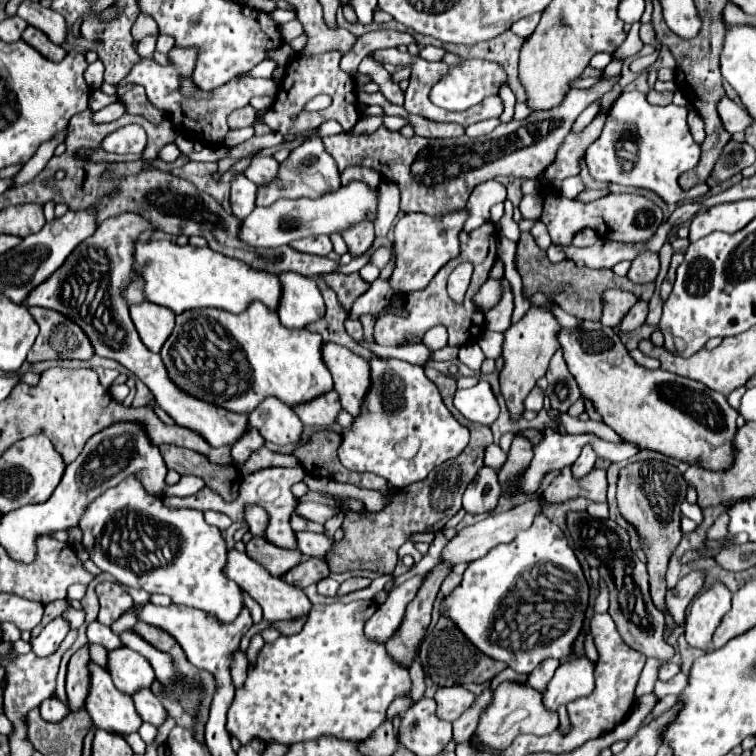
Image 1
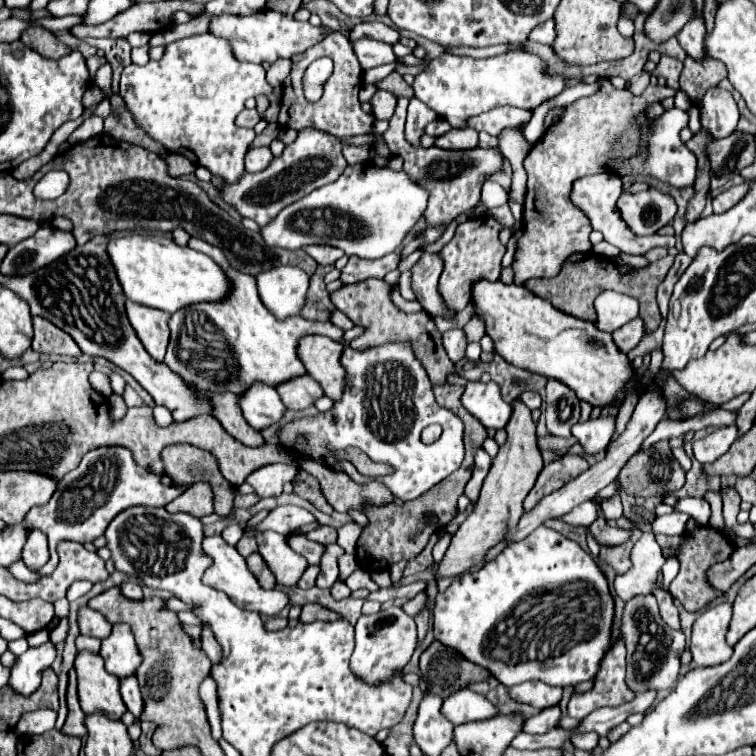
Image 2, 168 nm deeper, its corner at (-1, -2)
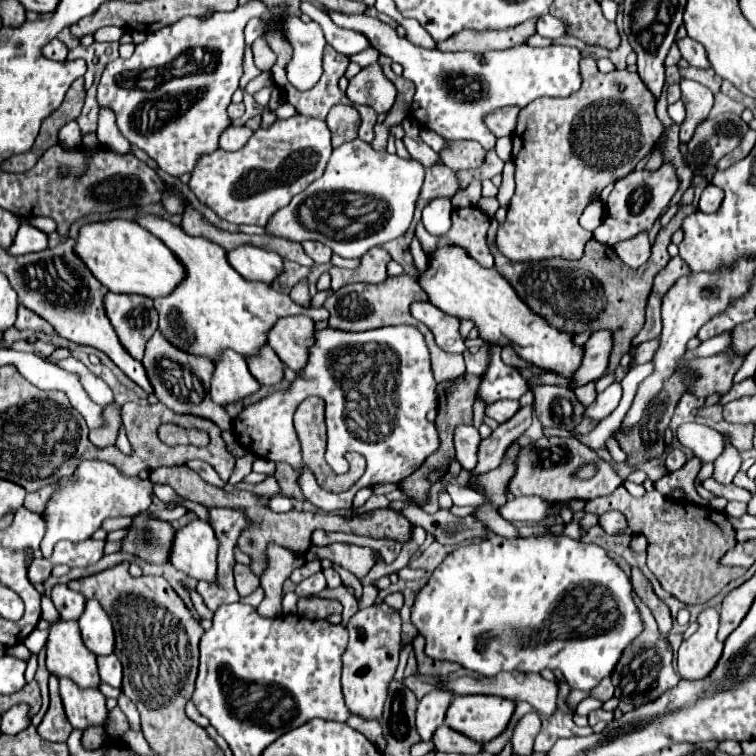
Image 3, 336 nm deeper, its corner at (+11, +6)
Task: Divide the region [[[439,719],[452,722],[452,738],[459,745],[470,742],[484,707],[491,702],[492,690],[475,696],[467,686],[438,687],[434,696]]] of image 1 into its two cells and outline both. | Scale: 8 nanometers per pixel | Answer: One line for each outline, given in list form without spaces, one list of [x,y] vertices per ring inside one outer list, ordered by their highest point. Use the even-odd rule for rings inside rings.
[[[455,685],[451,687],[438,687],[435,692],[436,714],[439,719],[447,722],[457,720],[466,713],[467,709],[474,706],[478,696],[470,692],[467,686]]]
[[[485,689],[477,701],[474,702],[474,706],[471,709],[467,709],[466,713],[459,716],[457,720],[452,723],[452,738],[455,744],[459,745],[465,742],[470,742],[472,734],[475,733],[476,723],[479,721],[479,716],[483,712],[484,707],[491,702],[492,690]]]

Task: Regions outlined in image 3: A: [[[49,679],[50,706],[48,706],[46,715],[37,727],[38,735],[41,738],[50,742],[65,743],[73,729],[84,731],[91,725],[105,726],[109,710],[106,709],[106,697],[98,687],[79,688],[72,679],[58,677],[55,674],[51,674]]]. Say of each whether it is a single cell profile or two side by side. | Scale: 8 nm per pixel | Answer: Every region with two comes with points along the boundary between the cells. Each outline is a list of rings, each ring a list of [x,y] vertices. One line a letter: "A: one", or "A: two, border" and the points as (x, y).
A: two, border (59, 677), (59, 697), (64, 715), (73, 728)

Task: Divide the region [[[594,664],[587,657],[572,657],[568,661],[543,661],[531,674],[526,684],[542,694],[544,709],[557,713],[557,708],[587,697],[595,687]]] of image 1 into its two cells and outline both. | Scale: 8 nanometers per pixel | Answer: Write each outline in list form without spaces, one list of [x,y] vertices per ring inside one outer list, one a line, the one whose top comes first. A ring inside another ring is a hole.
[[[587,657],[562,661],[542,695],[544,709],[557,713],[562,704],[570,705],[578,698],[589,696],[595,687],[594,667]]]
[[[554,658],[543,661],[533,672],[531,672],[531,674],[526,676],[526,684],[531,686],[531,689],[535,690],[536,693],[543,695],[549,681],[552,680],[555,674],[556,668],[560,666],[560,663],[560,661],[555,661]]]

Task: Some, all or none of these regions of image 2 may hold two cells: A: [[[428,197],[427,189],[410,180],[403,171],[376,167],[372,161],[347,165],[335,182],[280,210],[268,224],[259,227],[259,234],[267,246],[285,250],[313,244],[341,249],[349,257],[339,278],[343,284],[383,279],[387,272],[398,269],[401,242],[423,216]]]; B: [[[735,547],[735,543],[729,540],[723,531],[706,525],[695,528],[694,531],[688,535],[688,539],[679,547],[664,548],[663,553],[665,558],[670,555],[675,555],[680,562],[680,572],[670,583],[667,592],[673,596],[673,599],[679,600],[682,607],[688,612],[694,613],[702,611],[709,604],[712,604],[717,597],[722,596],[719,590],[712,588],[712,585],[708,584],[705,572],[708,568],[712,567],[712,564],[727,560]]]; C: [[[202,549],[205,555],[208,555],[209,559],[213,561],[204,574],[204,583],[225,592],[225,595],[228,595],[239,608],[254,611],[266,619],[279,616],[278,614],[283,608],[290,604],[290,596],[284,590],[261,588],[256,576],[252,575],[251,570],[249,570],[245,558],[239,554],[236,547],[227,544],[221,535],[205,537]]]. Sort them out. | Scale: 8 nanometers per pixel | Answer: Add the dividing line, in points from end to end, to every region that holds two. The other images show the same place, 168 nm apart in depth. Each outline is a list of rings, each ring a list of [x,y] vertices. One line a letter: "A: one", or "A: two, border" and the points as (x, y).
A: two, border (397, 252), (391, 251), (379, 258), (362, 258), (355, 254), (349, 257)
B: one
C: one

